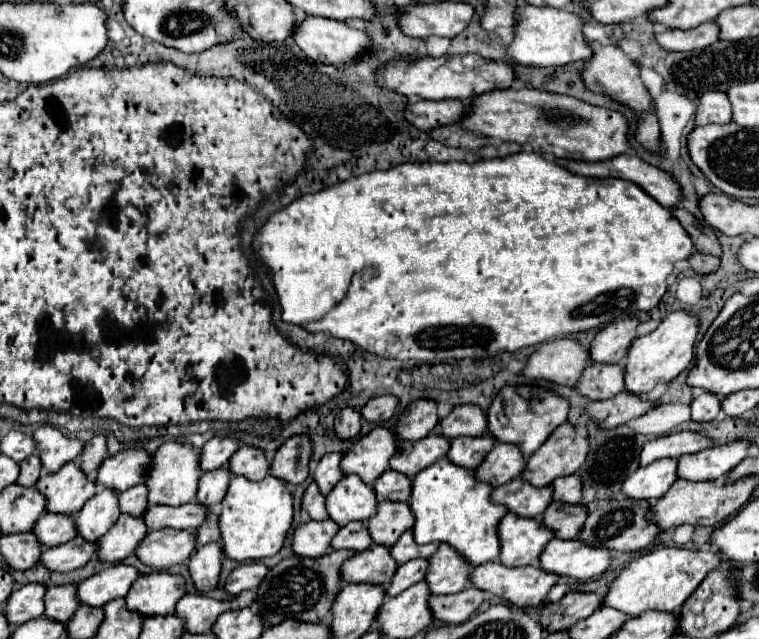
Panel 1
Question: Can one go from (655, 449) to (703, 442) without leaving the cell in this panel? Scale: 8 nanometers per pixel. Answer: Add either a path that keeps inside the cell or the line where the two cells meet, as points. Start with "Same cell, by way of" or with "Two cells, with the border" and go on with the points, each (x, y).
Same cell, by way of (679, 447)

